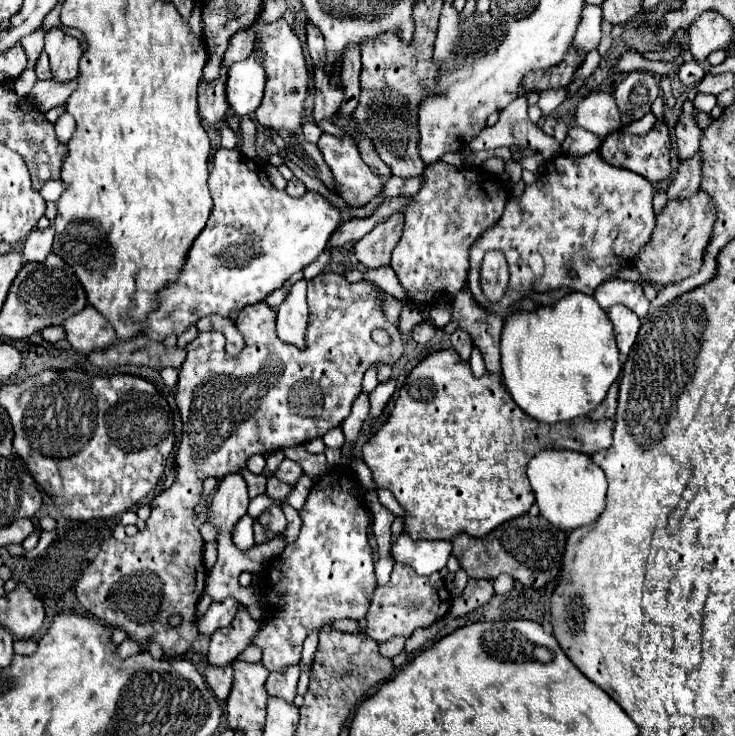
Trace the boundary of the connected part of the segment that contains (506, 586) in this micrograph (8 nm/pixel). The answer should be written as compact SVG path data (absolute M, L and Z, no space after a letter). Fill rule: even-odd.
M501 574L493 580L493 588L495 588L495 594L507 594L509 590L513 590L515 586L515 580L509 576L509 574Z

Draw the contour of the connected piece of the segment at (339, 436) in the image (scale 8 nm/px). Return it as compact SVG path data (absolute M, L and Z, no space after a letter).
M341 428L329 430L329 432L323 436L323 442L325 442L325 446L329 446L329 448L341 448L341 444L343 444L343 432L341 432Z

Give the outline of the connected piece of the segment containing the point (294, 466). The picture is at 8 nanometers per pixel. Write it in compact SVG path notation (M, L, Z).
M285 458L285 460L279 464L279 468L273 472L273 476L275 476L277 480L283 480L283 482L287 482L287 484L295 484L301 474L303 474L301 466L299 466L297 462L289 460L289 458Z

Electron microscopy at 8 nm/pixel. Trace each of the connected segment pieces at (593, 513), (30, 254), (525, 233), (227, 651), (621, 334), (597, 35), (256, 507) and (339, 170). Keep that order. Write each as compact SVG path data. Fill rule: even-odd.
M543 450L535 458L531 458L527 476L537 496L541 516L545 516L553 526L559 526L563 530L587 526L605 508L607 478L589 454L571 450Z
M55 228L45 230L33 230L27 240L23 242L23 256L27 262L43 262L53 248L53 236Z
M593 152L593 156L585 156L583 160L573 160L569 156L557 156L545 164L545 168L539 172L539 178L535 184L527 186L521 198L509 198L509 204L505 206L505 212L501 216L501 224L493 228L493 232L485 232L477 244L471 248L471 268L467 278L467 290L473 294L475 302L491 312L507 320L515 310L513 304L527 298L531 292L547 292L557 288L571 288L583 294L593 294L593 290L613 278L617 268L631 264L631 260L637 256L639 248L647 244L653 232L653 210L651 200L655 196L655 188L649 180L637 176L635 172L613 168L611 164L605 164L601 160L599 152ZM487 250L499 250L505 254L509 264L509 288L499 304L489 304L479 288L479 270L481 260ZM531 252L539 252L545 260L545 274L541 280L531 280L531 268L527 264L527 258ZM569 268L577 270L577 276L569 276Z
M243 606L237 610L229 628L221 628L211 636L207 662L215 668L225 668L237 654L241 654L249 646L253 632L257 632L257 620L253 620Z
M615 304L613 308L609 308L609 320L611 320L613 328L615 328L615 338L617 338L619 352L623 356L627 356L633 342L635 342L635 338L637 338L639 328L641 328L639 318L637 318L635 312L625 308L623 304Z
M585 6L581 12L581 22L577 26L577 32L573 36L571 48L577 50L577 54L585 56L591 50L599 48L599 42L603 38L601 32L601 10L597 6Z
M266 494L259 495L250 501L247 509L247 514L254 518L257 518L261 512L265 511L273 504L278 504L278 502L269 498Z
M321 138L317 146L323 152L323 158L335 176L337 190L347 204L365 206L371 198L381 194L383 182L361 160L351 138Z

